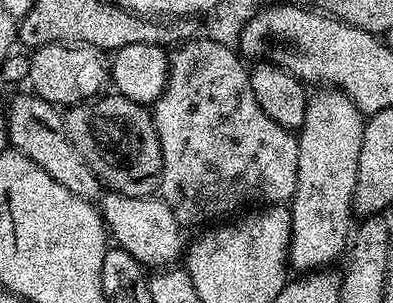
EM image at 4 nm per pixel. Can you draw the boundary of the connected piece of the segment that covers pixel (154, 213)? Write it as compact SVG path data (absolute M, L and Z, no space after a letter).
M106 191L106 196L99 203L99 211L104 219L108 235L116 247L130 252L142 263L157 264L153 266L169 266L177 255L182 255L182 225L178 224L175 214L164 200L148 196L128 196L122 192Z

